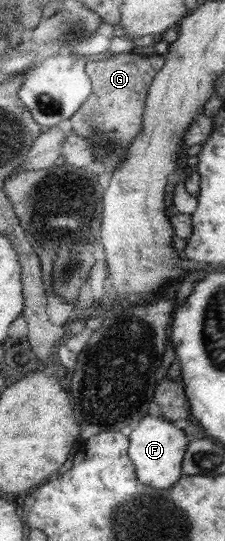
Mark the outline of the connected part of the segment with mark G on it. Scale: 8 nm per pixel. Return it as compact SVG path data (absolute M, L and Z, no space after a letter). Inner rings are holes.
M133 52L113 55L106 60L88 61L87 74L91 78L91 97L71 118L73 133L86 137L96 155L108 171L114 171L126 159L128 147L143 131L147 97L156 74L166 65L162 55L135 55Z

